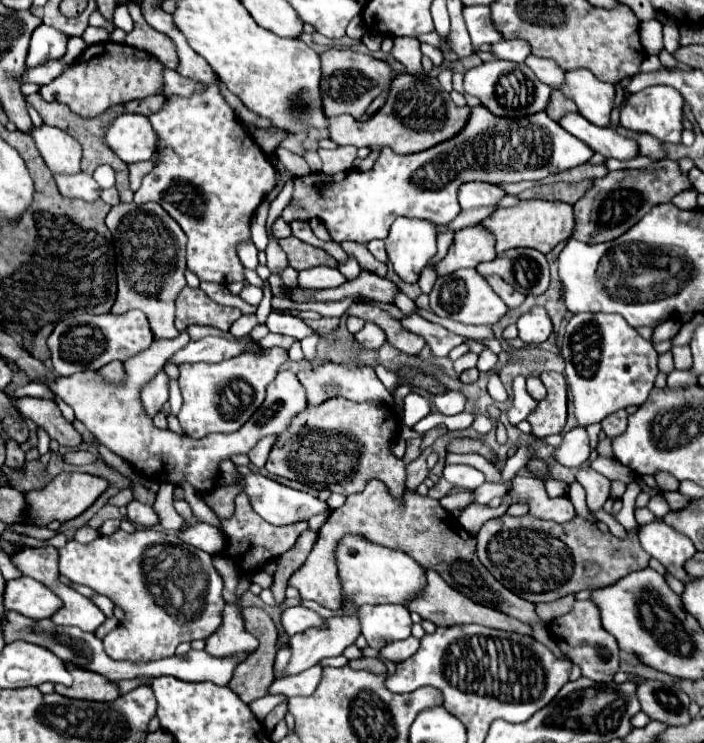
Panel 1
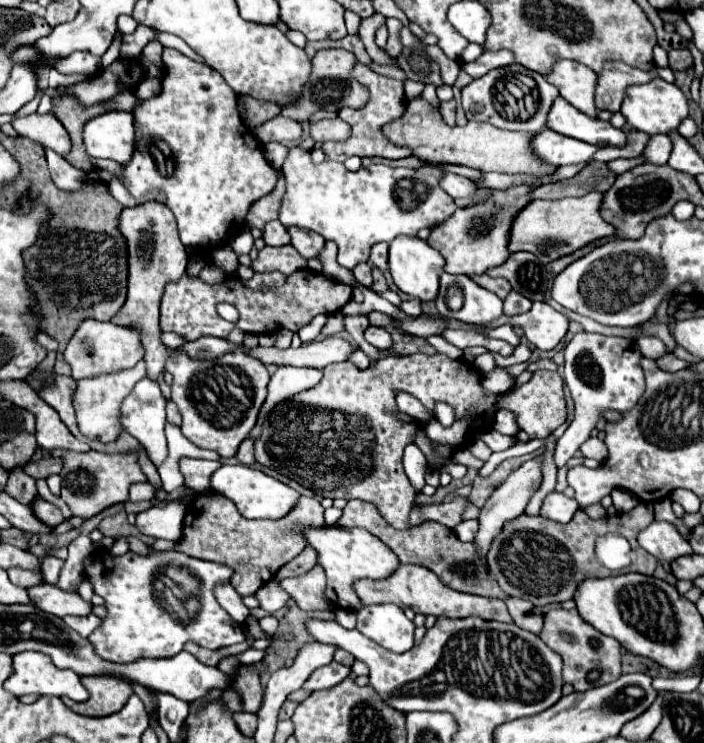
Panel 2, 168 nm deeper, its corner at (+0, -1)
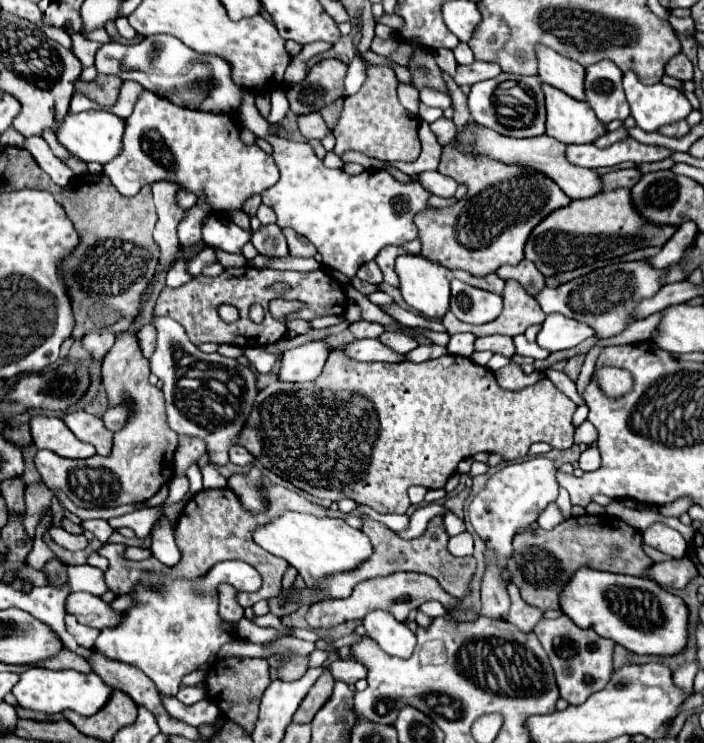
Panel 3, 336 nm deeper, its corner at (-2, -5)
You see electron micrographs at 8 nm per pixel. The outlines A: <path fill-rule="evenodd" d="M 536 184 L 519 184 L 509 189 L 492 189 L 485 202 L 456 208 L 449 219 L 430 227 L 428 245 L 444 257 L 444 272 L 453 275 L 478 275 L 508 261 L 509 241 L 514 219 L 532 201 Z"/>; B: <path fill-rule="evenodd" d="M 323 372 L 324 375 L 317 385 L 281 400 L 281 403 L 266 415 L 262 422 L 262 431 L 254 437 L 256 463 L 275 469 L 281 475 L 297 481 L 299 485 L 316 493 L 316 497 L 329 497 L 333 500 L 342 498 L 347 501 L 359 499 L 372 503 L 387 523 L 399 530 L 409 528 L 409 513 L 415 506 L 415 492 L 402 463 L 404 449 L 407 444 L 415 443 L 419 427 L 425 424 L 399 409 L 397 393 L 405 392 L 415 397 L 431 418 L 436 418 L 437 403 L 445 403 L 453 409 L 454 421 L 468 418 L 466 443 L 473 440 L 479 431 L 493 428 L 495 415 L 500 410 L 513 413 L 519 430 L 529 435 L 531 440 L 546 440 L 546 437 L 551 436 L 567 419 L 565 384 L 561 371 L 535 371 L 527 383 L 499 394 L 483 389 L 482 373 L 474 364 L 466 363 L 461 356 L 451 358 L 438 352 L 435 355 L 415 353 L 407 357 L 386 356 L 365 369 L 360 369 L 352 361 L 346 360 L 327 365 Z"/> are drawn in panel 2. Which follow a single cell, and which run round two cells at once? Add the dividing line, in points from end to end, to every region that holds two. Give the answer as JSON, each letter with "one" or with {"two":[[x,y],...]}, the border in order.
{"A":"one","B":"one"}

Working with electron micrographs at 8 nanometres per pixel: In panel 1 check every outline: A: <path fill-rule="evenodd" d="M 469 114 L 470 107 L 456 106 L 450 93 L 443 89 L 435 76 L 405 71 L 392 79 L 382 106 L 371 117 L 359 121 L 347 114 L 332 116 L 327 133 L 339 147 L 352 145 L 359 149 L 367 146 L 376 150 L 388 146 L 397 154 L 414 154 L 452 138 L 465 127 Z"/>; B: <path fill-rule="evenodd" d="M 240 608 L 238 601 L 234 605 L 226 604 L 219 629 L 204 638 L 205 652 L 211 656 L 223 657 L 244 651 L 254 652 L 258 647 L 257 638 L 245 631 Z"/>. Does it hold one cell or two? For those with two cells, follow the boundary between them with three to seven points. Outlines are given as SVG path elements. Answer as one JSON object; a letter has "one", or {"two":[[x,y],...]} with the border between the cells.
{"A":"one","B":"one"}

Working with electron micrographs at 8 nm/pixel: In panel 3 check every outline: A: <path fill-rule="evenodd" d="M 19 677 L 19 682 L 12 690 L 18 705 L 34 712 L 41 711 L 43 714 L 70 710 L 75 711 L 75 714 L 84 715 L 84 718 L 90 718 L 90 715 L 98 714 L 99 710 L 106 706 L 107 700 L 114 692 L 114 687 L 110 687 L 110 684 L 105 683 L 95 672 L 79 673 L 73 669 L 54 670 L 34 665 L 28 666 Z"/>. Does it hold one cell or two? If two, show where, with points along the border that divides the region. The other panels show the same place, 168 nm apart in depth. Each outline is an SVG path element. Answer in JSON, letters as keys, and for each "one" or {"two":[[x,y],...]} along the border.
{"A":"one"}

